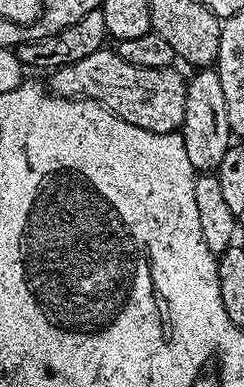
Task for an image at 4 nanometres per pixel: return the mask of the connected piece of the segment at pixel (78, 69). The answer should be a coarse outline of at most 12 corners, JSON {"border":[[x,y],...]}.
{"border":[[106,47],[48,74],[56,97],[98,101],[143,131],[176,133],[187,81]]}

